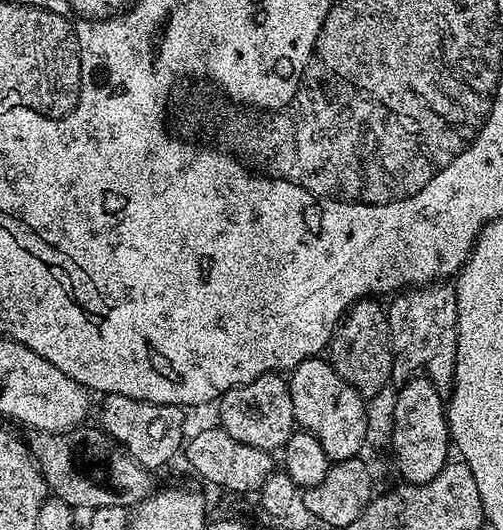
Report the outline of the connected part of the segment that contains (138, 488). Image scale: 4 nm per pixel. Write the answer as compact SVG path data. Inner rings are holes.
M89 427L72 428L69 432L28 433L29 453L39 466L50 493L75 510L103 506L132 509L142 504L155 491L154 473L144 468L122 444L116 444L100 427Z

